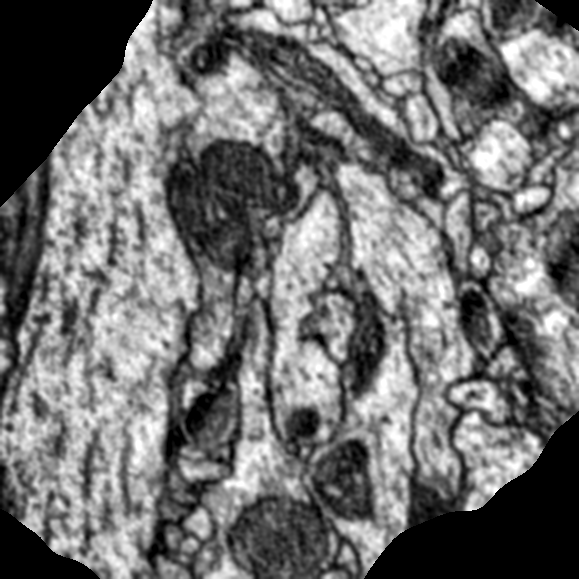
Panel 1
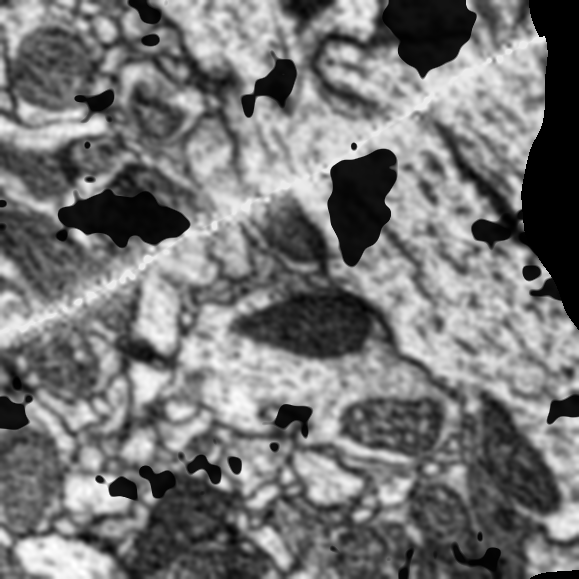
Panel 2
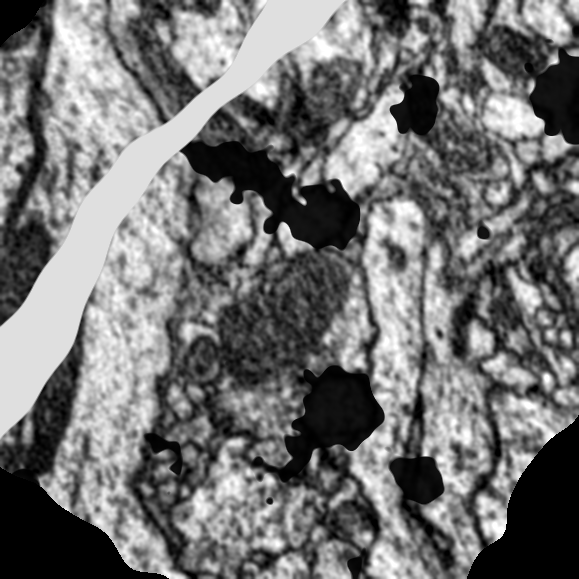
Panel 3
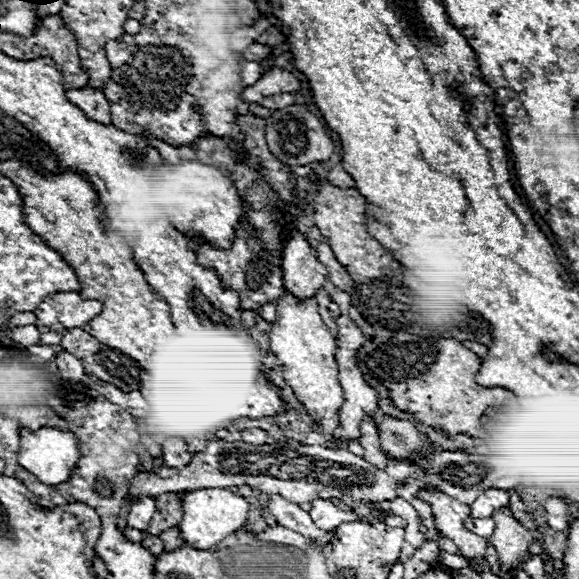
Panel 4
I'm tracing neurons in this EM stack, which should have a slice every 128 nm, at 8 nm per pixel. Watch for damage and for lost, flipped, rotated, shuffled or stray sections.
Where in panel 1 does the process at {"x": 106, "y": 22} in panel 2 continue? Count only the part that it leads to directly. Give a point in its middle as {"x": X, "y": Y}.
{"x": 200, "y": 523}

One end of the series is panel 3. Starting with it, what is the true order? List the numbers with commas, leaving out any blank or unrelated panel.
3, 4, 1, 2

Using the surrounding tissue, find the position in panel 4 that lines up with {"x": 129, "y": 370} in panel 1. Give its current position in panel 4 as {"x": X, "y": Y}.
{"x": 375, "y": 131}

